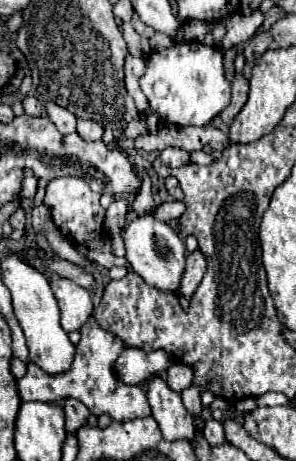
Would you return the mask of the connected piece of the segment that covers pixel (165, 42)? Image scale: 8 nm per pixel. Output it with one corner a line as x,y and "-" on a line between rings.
156,32
154,36
150,39
150,45
152,50
160,50
161,48
168,48
174,43
174,40
163,34
162,32

